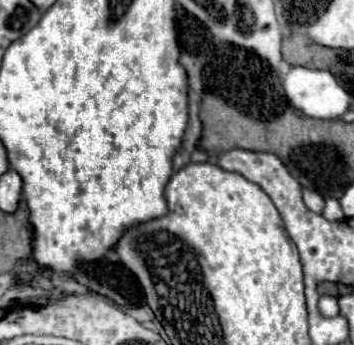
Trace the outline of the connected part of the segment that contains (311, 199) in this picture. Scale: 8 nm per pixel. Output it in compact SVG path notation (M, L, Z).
M304 190L304 204L316 214L322 214L324 210L324 198L314 190Z

